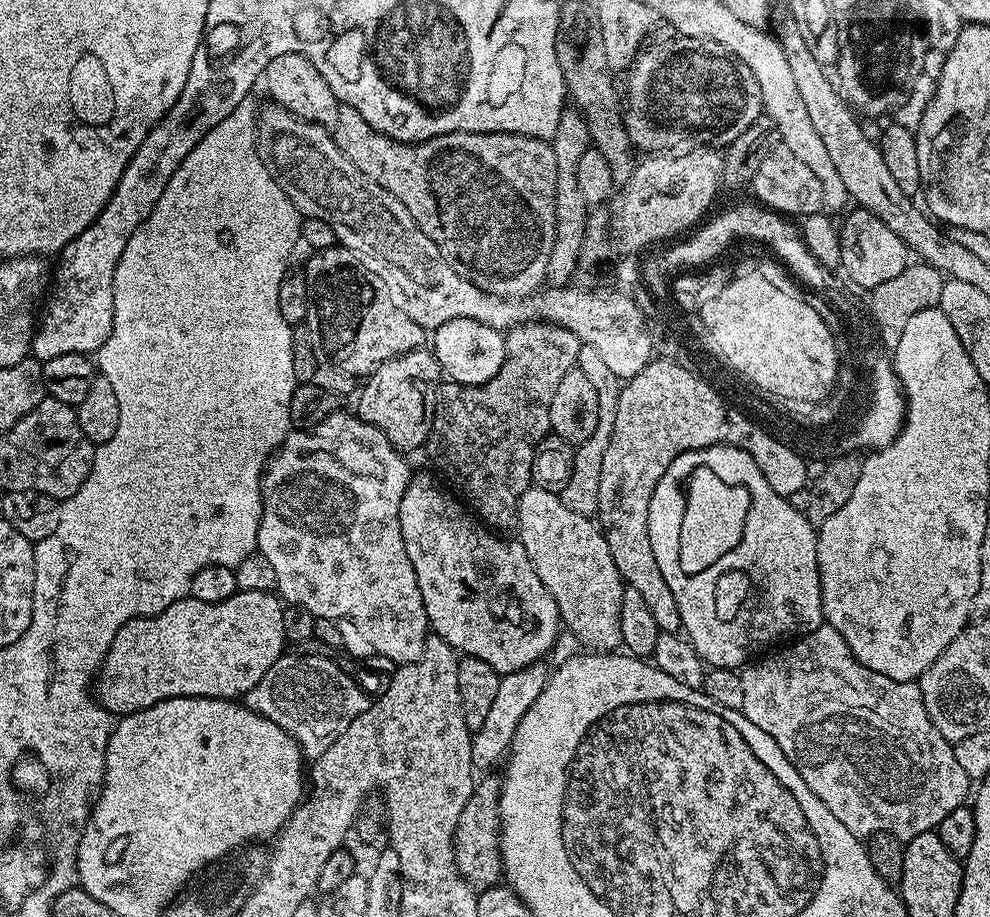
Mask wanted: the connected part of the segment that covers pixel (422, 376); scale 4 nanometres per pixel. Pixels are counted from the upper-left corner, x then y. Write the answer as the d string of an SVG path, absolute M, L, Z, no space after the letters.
M427 347L396 356L363 381L364 389L361 387L355 397L355 415L382 430L388 441L401 452L411 453L411 448L419 444L421 447L428 439L432 411L436 405L436 390L441 380L440 364Z

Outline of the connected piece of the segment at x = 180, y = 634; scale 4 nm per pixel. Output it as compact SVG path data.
M237 590L233 596L226 598L226 602L198 602L191 598L185 598L174 602L170 606L166 606L166 610L162 610L156 616L140 616L136 620L128 620L120 627L118 634L114 634L114 640L110 642L108 652L104 655L103 662L100 663L100 670L94 677L94 695L96 701L106 711L112 713L113 717L123 718L132 712L149 708L158 702L169 700L175 696L205 696L206 698L214 698L215 700L243 697L244 693L249 692L262 678L262 674L266 674L266 670L270 670L270 666L274 666L274 662L278 662L278 658L285 655L286 641L282 634L283 609L284 604L276 592L259 592L258 590L241 592Z

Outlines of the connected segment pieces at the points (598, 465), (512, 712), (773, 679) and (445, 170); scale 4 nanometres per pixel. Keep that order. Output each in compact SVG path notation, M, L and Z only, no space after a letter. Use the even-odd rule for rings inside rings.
M589 344L580 345L578 367L582 374L586 374L586 378L590 378L594 391L598 393L598 426L594 426L594 434L590 434L590 438L586 438L586 442L582 442L576 448L574 470L570 470L570 482L566 482L566 486L558 495L562 503L574 510L574 514L592 518L597 515L598 482L602 482L602 454L606 454L606 446L610 446L610 434L614 430L614 414L618 410L622 381L614 374L614 370L610 370L610 366L606 366L598 350L594 350L594 346Z
M537 662L522 670L505 672L501 675L498 682L498 695L494 697L494 702L490 705L486 722L482 722L482 726L472 738L473 769L488 770L491 769L488 768L491 764L498 763L497 765L499 765L505 759L508 749L512 746L514 734L518 730L518 722L522 722L526 710L530 710L530 706L534 706L534 702L538 702L538 694L542 694L549 675L549 665L544 662Z
M827 622L821 624L820 628L814 630L810 635L793 639L791 642L785 643L779 650L769 651L767 654L761 655L755 662L749 663L740 672L740 681L744 691L742 694L744 716L750 718L750 722L754 722L754 726L758 726L758 730L766 730L766 734L770 734L770 738L774 738L774 742L778 742L782 754L786 754L786 758L796 767L798 774L802 774L806 786L810 786L810 790L814 790L814 794L818 794L818 798L826 806L826 810L830 810L830 814L834 814L834 818L838 818L838 822L842 822L842 826L846 826L846 830L850 830L850 834L867 838L876 832L893 832L900 840L907 842L918 834L933 831L940 825L942 818L946 818L946 814L950 814L950 810L961 807L967 801L964 800L967 796L969 799L970 781L966 770L962 770L962 765L958 762L955 747L949 740L942 738L942 734L938 734L934 722L930 722L930 714L926 714L926 706L922 702L919 683L911 680L886 678L886 674L878 674L874 670L862 666L854 658L850 646L846 646L846 638L842 638L842 634L838 634L838 630L834 630Z
M341 104L338 122L330 131L338 150L354 167L406 206L410 218L438 246L442 258L463 280L509 302L531 297L535 288L545 283L550 250L556 241L556 163L549 141L513 132L451 132L421 144L403 144L374 130L349 104Z

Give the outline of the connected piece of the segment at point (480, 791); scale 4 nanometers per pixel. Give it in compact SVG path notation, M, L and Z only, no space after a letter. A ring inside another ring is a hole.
M484 774L484 776L475 781L472 793L470 794L470 798L466 802L466 806L462 806L462 814L458 814L458 826L454 830L454 838L452 839L452 845L454 846L454 858L456 859L456 869L464 875L464 880L468 885L476 891L476 893L485 892L488 888L497 887L501 883L502 880L502 865L500 863L500 785L502 783L501 777L499 775L496 776L488 776L492 774Z

